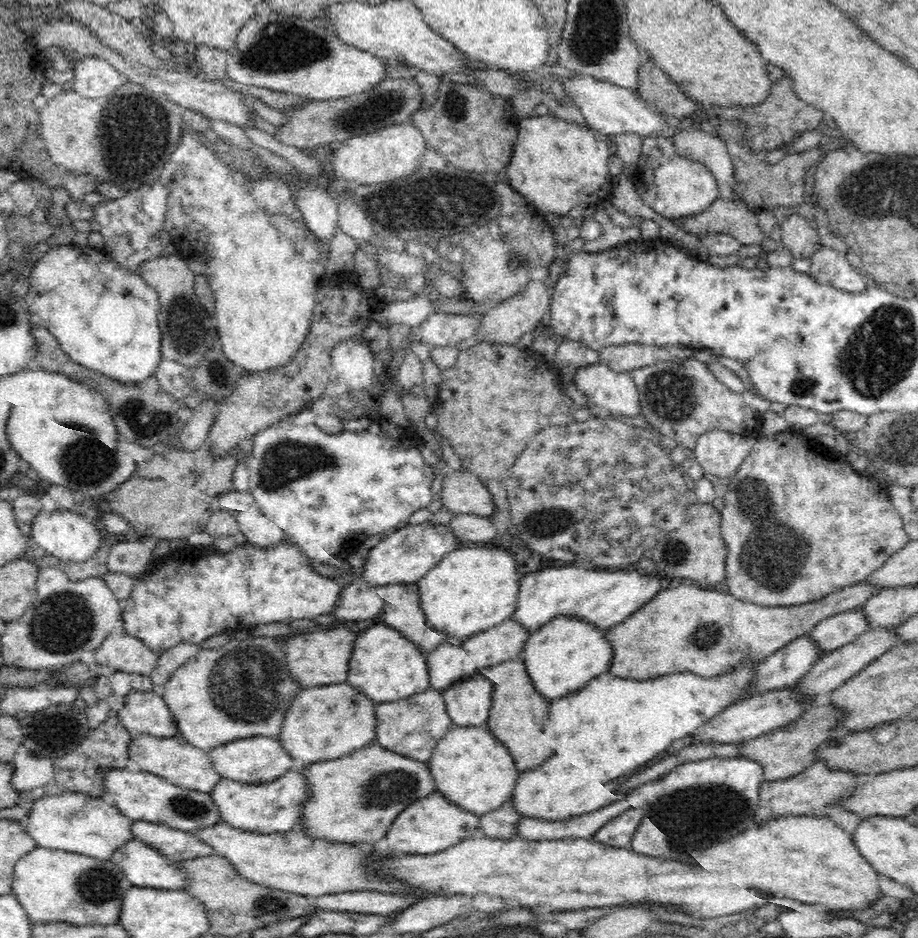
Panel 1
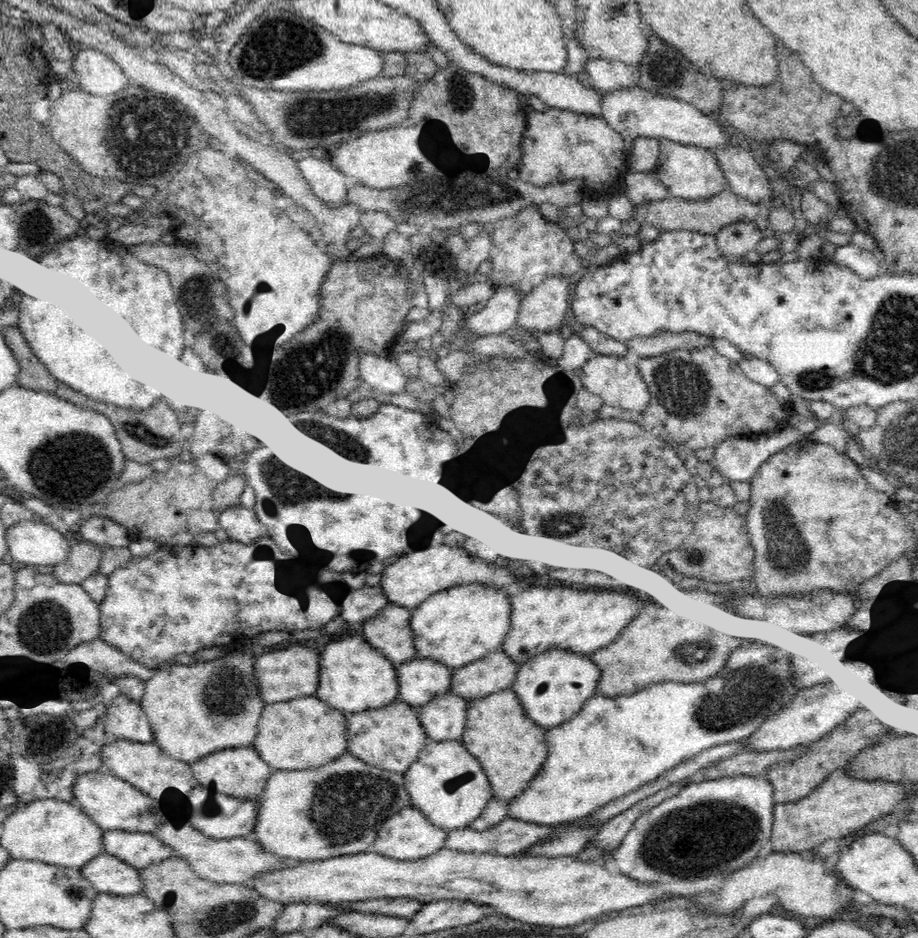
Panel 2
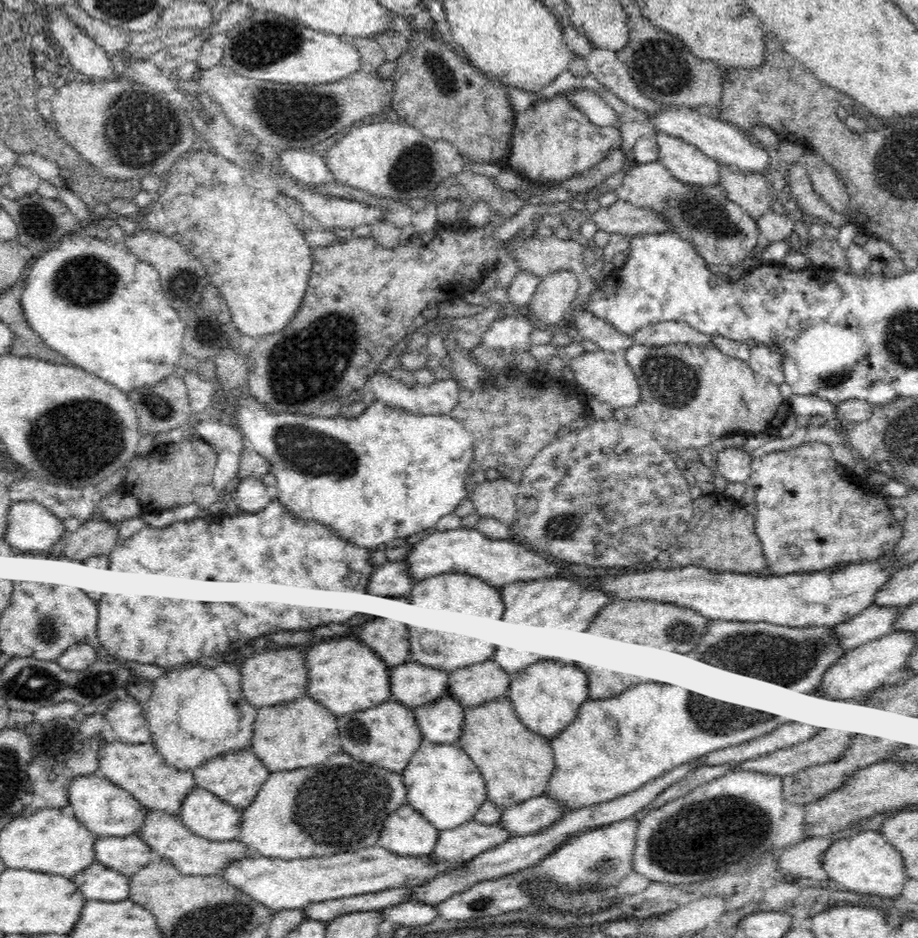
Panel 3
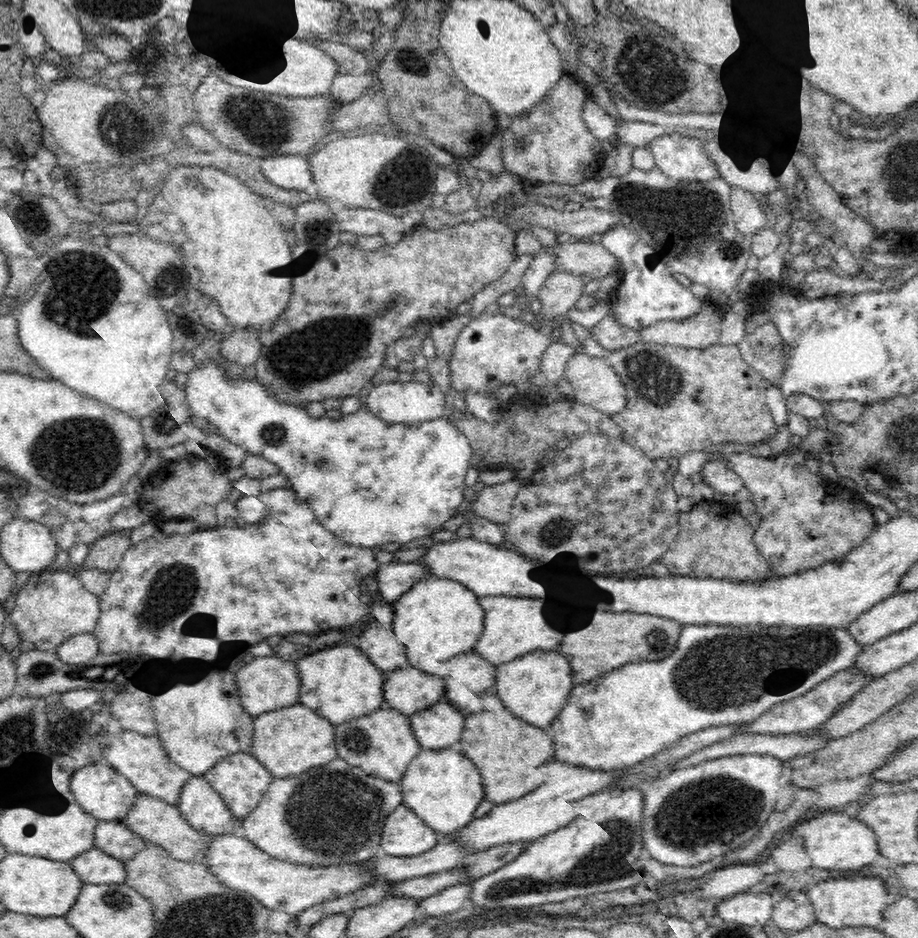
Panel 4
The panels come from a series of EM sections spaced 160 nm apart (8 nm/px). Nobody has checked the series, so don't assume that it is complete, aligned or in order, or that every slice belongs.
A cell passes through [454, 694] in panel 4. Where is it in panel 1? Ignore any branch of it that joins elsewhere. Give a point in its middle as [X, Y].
[504, 642]

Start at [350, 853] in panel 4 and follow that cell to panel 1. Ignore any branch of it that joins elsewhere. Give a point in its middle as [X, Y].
[353, 801]

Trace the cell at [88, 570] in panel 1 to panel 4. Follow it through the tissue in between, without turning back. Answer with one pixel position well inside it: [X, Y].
[106, 556]

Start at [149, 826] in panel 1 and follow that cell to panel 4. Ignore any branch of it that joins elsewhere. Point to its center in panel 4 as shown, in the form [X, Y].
[114, 839]

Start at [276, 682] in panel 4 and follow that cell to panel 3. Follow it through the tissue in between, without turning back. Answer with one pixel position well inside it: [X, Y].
[278, 677]

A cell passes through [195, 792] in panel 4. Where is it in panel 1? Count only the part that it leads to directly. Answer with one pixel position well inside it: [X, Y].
[275, 808]

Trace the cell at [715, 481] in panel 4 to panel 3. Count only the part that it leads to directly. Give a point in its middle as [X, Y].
[735, 465]

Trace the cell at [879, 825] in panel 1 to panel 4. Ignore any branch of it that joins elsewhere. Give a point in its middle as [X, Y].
[836, 840]

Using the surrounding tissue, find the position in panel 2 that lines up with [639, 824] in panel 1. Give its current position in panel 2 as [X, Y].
[620, 835]

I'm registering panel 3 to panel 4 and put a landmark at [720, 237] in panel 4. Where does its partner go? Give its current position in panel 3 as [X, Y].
[729, 229]

